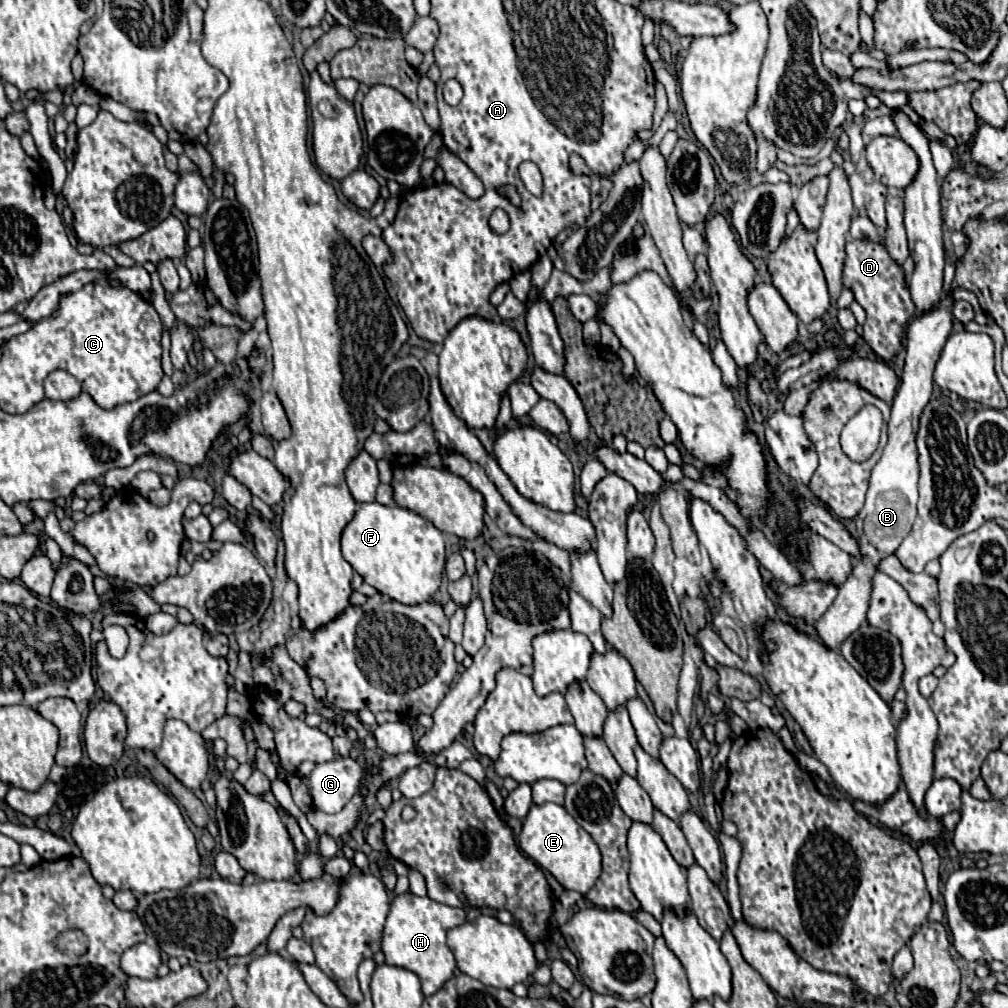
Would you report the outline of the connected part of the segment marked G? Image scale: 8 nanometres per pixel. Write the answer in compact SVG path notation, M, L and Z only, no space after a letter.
M336 757L328 763L318 763L308 779L312 805L324 813L340 813L360 785L362 767L352 757Z

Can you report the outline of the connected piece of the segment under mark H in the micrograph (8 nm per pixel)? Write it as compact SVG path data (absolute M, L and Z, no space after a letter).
M414 893L394 895L382 935L382 951L386 955L386 963L414 971L422 981L422 993L430 997L454 975L456 959L446 943L446 933L454 927L460 927L464 921L464 909L454 909Z

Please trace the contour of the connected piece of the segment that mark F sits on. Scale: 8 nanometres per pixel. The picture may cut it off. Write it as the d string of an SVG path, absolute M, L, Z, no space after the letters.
M360 503L354 519L342 533L342 555L368 585L404 605L430 601L442 585L446 563L442 531L428 519L398 505L384 507L380 503Z

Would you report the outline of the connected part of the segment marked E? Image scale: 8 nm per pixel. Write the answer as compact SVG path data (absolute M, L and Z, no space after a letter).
M556 803L534 805L530 809L522 825L520 849L536 865L550 871L564 889L572 889L582 895L594 887L596 879L602 873L602 855L598 845L592 841L592 837L588 837L588 833L584 833L584 829L580 829L580 825L576 825L572 817L568 817L566 809Z

